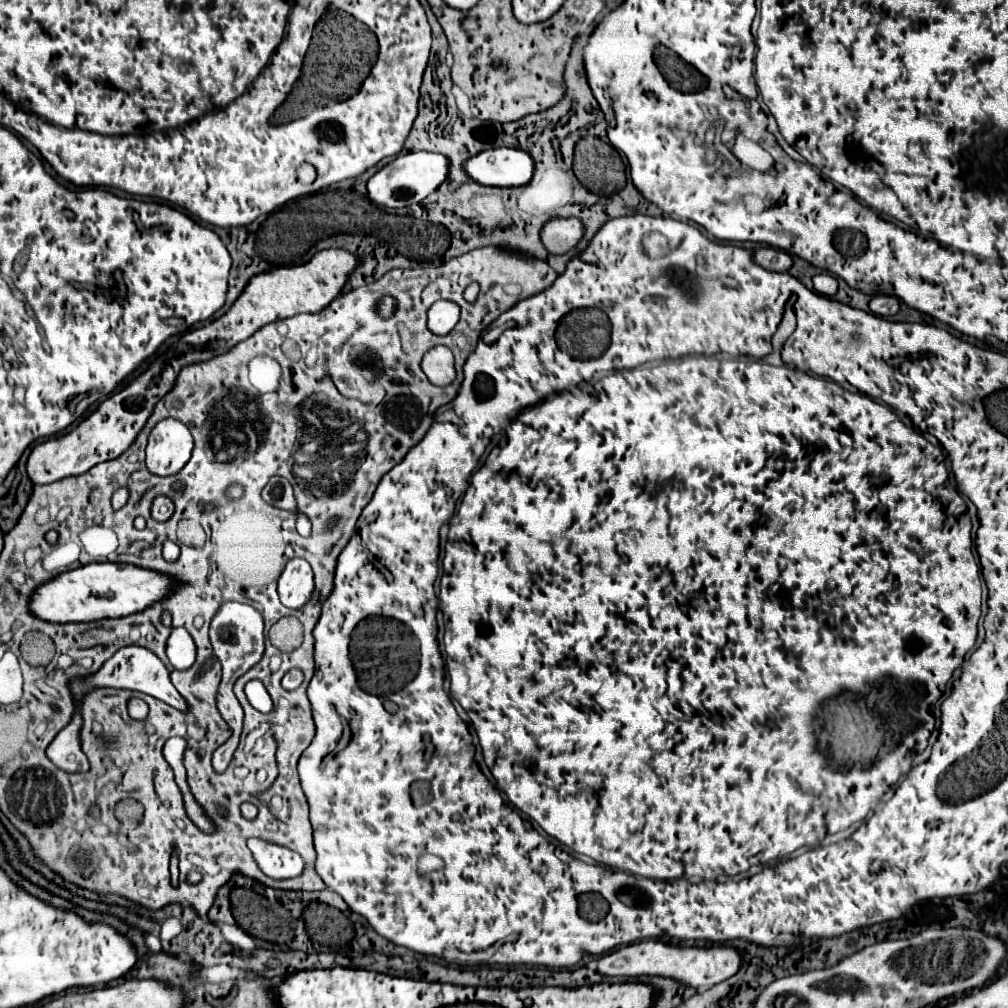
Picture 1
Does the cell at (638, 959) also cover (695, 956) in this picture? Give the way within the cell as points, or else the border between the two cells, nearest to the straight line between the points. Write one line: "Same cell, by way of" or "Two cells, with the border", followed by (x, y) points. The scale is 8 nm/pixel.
Same cell, by way of (666, 957)

